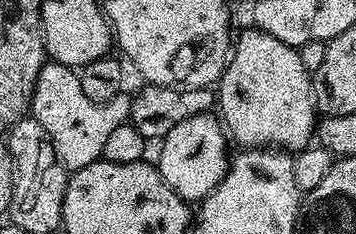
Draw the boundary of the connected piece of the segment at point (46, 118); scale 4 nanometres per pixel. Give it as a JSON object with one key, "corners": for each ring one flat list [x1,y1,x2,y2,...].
{"corners":[[49,61,45,63,35,82,31,96,31,115,51,140,54,141,58,159,69,171,79,170,98,160,105,142,118,125,128,122,131,115,132,94,124,91,107,103,95,103,82,92,78,74,67,66]]}

